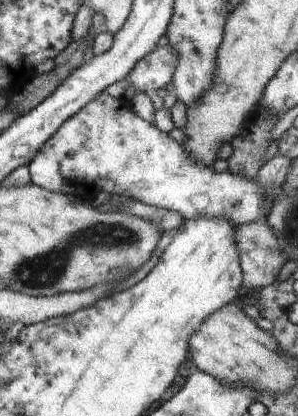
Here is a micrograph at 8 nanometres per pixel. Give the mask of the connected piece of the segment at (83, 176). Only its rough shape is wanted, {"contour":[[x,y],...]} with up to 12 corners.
{"contour":[[100,93],[29,163],[88,185],[239,226],[278,194],[205,166],[129,101]]}

